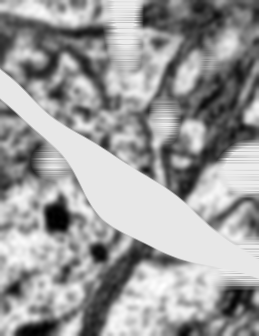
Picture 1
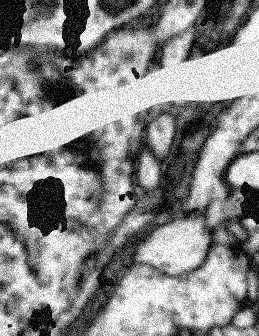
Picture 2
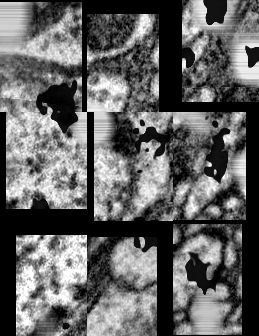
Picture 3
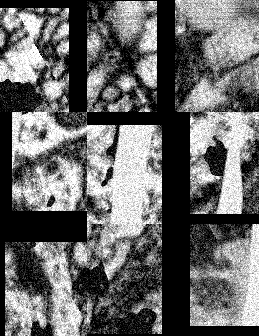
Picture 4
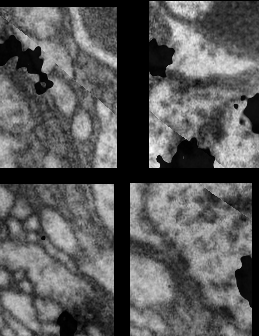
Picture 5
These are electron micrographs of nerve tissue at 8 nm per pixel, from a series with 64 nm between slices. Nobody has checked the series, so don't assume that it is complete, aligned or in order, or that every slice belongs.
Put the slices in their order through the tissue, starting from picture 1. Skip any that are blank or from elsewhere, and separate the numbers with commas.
1, 2, 3, 4, 5

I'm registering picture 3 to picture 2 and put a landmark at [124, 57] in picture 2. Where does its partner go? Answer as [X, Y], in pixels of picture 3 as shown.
[111, 87]

